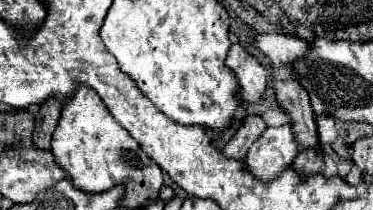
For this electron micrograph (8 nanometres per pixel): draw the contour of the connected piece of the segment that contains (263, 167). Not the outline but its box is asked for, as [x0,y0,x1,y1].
[245,125,299,181]

